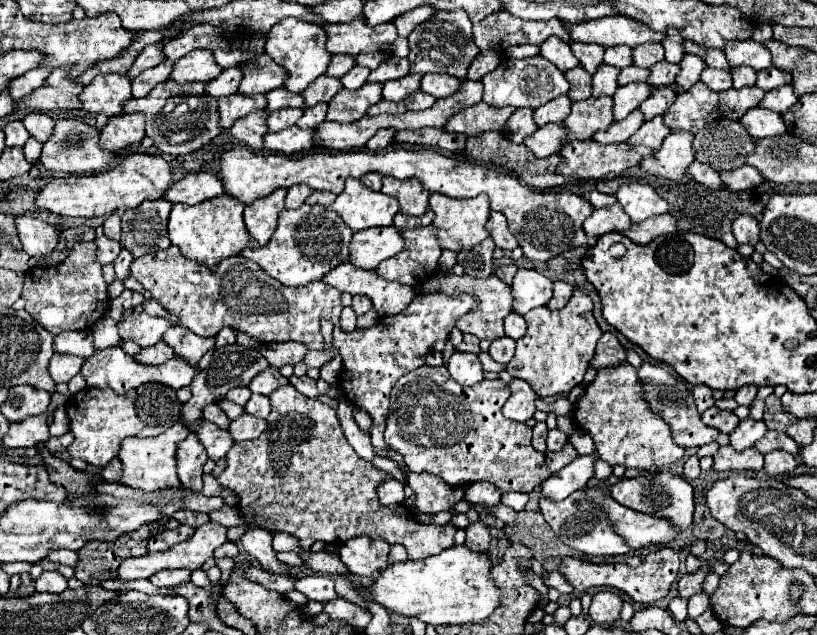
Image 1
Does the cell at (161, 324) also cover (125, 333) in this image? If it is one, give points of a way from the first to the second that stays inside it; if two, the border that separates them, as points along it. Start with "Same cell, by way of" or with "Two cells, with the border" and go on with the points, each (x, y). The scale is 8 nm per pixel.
Same cell, by way of (144, 326)

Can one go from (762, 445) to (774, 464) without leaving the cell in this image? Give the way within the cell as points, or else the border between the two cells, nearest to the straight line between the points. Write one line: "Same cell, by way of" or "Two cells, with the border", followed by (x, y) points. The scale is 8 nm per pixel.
Two cells, with the border (764, 455), (768, 454), (769, 452), (784, 449), (784, 451), (790, 452), (794, 457), (798, 458)

